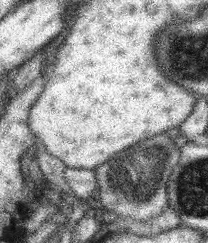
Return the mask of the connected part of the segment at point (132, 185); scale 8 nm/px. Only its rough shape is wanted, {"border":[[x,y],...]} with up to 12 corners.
{"border":[[164,133],[93,167],[101,206],[149,222],[179,148]]}

